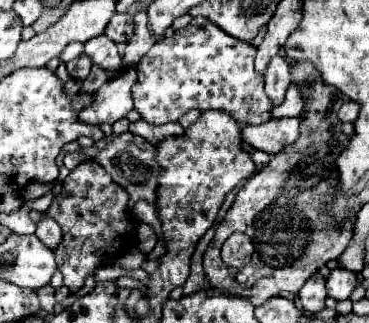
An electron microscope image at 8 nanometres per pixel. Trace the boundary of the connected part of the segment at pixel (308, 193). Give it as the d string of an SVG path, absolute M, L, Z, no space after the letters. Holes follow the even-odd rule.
M294 62L290 66L290 74L292 82L302 92L308 92L300 138L274 154L272 160L244 184L224 220L216 228L216 236L204 254L204 274L210 288L222 294L250 298L254 306L262 306L262 302L282 296L284 292L296 294L322 264L338 258L352 238L350 224L344 224L342 230L334 230L332 218L322 210L322 204L330 202L330 196L336 194L338 180L334 162L340 150L348 146L348 136L342 134L342 122L336 116L336 110L342 106L342 92L322 82L318 70L314 70L314 66L308 62ZM294 148L316 148L316 152L302 154ZM234 232L244 232L252 238L254 254L246 266L250 270L230 268L220 258L222 244Z

